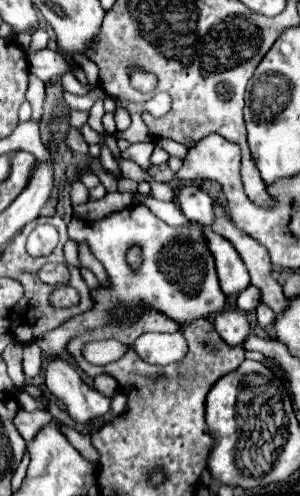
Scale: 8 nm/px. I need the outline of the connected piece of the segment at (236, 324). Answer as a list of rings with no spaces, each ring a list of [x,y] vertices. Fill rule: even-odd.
[[[224,310],[214,318],[214,330],[228,346],[242,346],[250,334],[250,322],[238,310]]]

